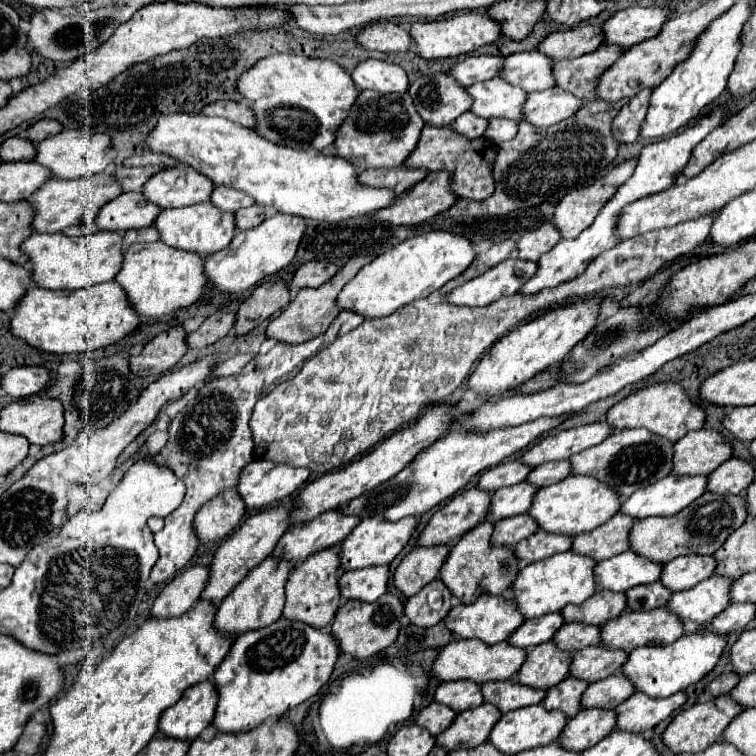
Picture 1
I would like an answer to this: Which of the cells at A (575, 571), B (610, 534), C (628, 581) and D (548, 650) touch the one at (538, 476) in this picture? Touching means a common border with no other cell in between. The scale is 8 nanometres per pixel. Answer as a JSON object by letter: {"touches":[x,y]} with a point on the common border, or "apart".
{"A":"apart","B":"apart","C":"apart","D":"apart"}

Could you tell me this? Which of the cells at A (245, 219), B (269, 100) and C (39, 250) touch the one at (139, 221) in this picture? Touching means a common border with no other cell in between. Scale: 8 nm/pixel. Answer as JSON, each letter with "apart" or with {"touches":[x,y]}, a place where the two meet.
{"A":"apart","B":"apart","C":{"touches":[110,231]}}

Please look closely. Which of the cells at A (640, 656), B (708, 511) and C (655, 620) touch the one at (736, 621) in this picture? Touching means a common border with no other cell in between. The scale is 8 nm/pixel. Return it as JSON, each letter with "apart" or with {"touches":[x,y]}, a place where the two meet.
{"A":{"touches":[714,632]},"B":"apart","C":"apart"}

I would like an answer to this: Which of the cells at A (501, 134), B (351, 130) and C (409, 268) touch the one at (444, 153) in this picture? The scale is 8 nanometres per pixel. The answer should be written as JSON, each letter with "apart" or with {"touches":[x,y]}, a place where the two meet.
{"A":{"touches":[488,141]},"B":{"touches":[414,146]},"C":"apart"}

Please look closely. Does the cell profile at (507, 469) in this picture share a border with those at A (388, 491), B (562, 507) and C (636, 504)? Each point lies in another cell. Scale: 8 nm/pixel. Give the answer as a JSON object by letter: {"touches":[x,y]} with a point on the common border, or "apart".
{"A":{"touches":[494,466]},"B":"apart","C":"apart"}

